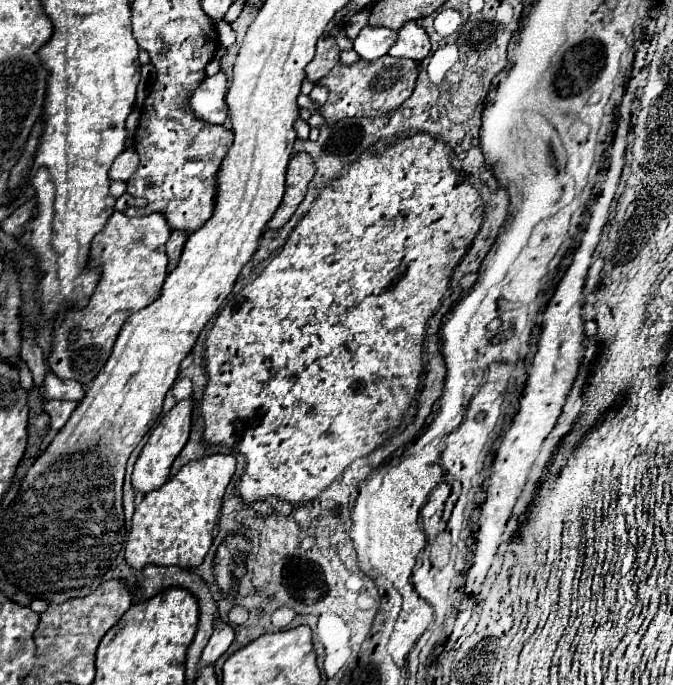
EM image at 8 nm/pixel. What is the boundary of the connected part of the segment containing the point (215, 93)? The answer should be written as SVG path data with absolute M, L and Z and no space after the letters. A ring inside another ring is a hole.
M224 71L206 77L190 99L194 113L210 124L223 124L228 117L226 91L228 91L228 77Z

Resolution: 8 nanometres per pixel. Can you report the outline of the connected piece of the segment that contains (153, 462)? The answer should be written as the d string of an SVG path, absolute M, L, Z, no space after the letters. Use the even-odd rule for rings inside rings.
M192 397L188 399L182 399L178 401L164 417L162 421L158 423L158 427L152 431L148 443L144 445L136 465L134 465L134 473L132 473L132 487L142 491L142 493L148 493L156 487L160 487L164 481L168 481L170 477L170 465L172 461L176 459L176 455L182 451L182 447L186 445L188 441L188 435L190 435L190 423L192 423Z

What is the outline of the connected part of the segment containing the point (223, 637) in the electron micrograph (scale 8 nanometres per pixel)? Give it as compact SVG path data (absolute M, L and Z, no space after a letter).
M218 619L216 629L214 629L214 633L212 633L212 637L210 637L204 653L202 653L202 659L200 659L198 669L202 669L204 665L214 663L230 647L232 639L234 639L234 629L224 619Z

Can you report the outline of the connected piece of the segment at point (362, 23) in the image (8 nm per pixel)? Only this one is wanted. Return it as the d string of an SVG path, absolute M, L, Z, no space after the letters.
M364 9L364 11L360 11L358 15L354 15L352 19L350 19L350 23L348 23L348 27L346 27L346 35L348 35L348 39L356 39L358 37L358 33L368 25L368 15L370 15L370 11L368 9Z

